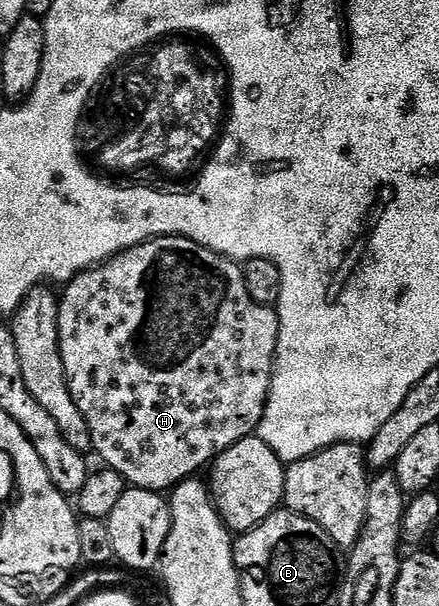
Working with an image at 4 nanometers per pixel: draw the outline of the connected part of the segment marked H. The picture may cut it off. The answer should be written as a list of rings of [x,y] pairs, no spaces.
[[[160,235],[158,239],[148,239],[126,251],[119,252],[107,262],[91,267],[82,275],[76,275],[70,283],[64,284],[59,302],[59,341],[63,369],[71,397],[87,421],[91,433],[93,451],[102,459],[108,470],[119,473],[130,488],[138,487],[144,491],[168,492],[198,474],[200,467],[208,468],[217,456],[231,445],[250,438],[265,416],[265,406],[269,400],[269,390],[273,380],[273,363],[277,360],[277,342],[282,328],[276,310],[259,305],[247,293],[247,281],[240,262],[228,259],[190,239],[174,235]]]

